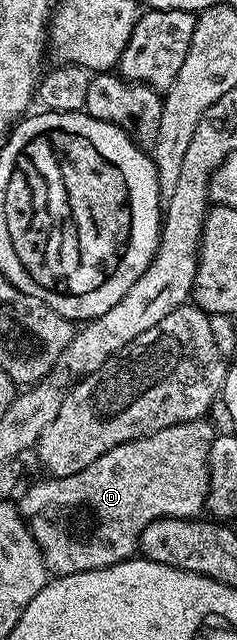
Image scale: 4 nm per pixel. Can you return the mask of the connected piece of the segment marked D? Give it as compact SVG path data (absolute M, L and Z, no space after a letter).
M209 419L179 423L175 427L155 431L150 437L140 437L131 443L123 443L119 447L107 451L107 455L95 459L95 463L91 463L91 467L83 467L83 471L79 471L75 475L44 479L45 481L39 482L38 485L30 484L19 498L19 508L22 517L29 522L29 530L32 531L34 539L39 543L41 554L50 574L62 577L63 575L75 575L79 571L95 571L96 569L106 569L115 563L123 563L130 560L138 552L143 529L155 519L163 519L164 517L200 518L206 512L205 497L209 494L209 452L214 436L215 430L213 430L213 425Z

